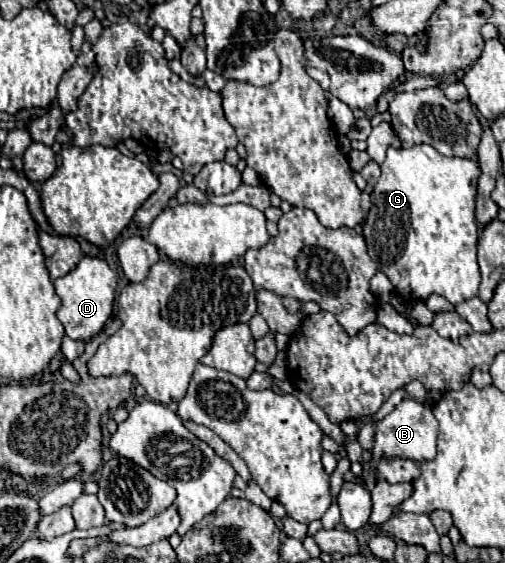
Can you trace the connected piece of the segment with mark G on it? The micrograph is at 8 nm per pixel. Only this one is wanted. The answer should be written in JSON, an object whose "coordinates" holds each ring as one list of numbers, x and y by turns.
{"coordinates":[[431,145,387,149,381,177,371,193,373,207,365,217,363,237,377,271,389,277,403,301,425,301,437,293,457,305,477,295,481,283,475,225,479,173,477,161,443,157]]}

